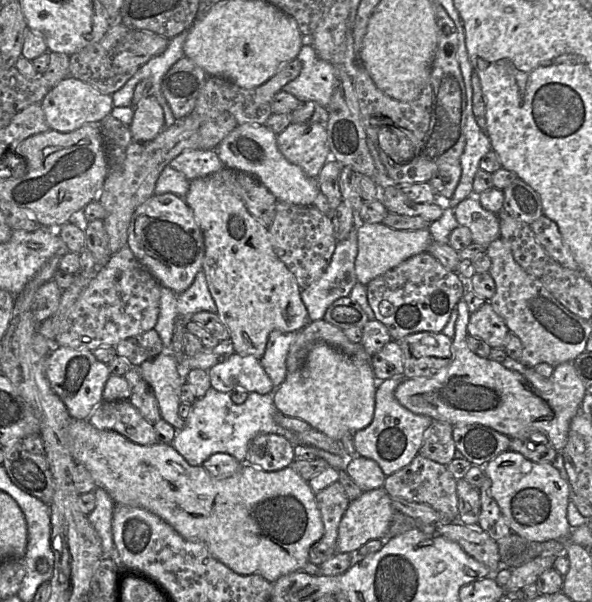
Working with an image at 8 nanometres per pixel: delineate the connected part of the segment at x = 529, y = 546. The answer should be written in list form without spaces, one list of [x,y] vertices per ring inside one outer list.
[[[513,532],[496,542],[501,568],[512,570],[540,556],[542,552],[540,542],[529,541]]]

